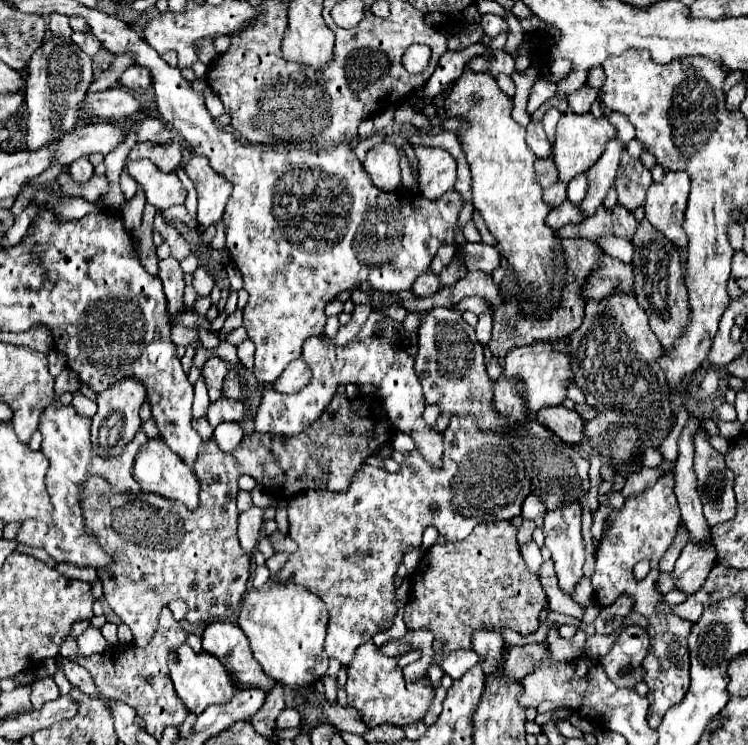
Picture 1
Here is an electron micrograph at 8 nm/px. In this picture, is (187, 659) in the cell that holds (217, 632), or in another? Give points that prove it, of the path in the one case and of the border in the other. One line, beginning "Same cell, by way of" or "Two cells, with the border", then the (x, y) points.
Two cells, with the border (204, 651), (220, 660), (220, 663), (228, 670), (235, 689)

